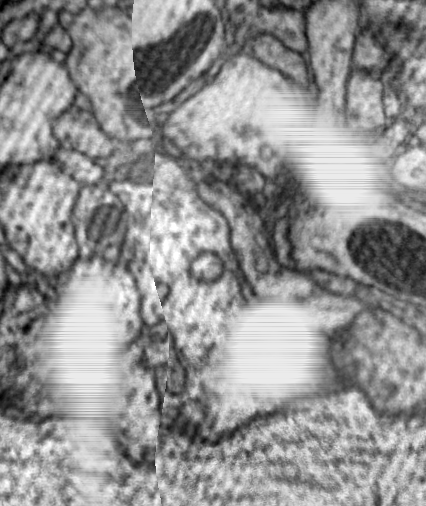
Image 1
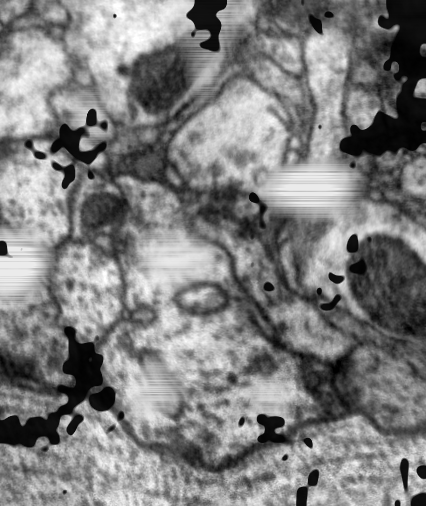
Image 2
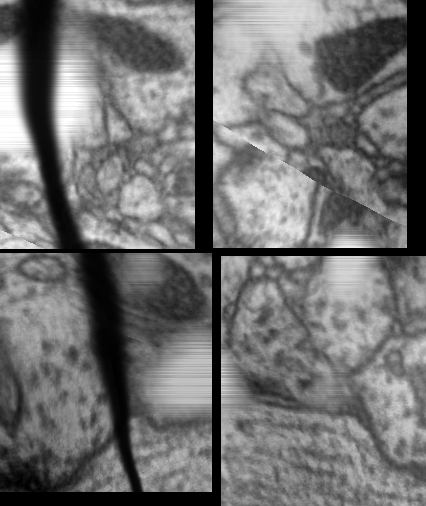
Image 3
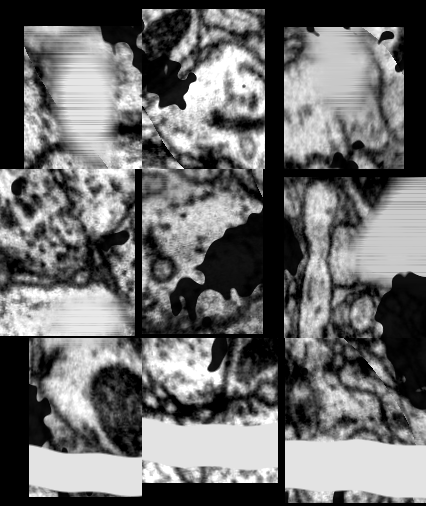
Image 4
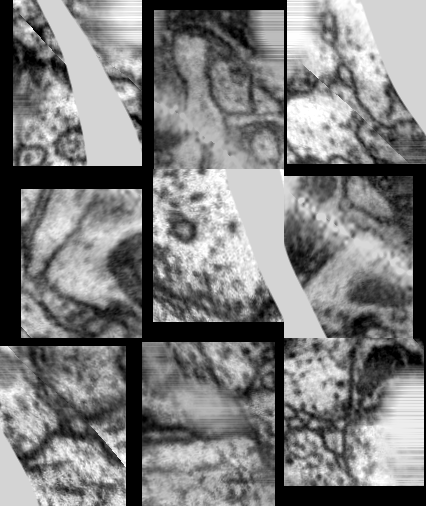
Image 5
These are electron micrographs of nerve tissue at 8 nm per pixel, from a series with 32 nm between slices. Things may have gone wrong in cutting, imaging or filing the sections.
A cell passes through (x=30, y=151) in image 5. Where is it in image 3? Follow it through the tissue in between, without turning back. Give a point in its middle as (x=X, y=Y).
(x=418, y=324)

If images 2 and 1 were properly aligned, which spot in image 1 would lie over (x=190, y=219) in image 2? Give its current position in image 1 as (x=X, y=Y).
(x=192, y=186)

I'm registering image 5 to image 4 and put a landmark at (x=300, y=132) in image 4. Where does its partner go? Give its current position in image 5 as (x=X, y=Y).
(x=318, y=139)

